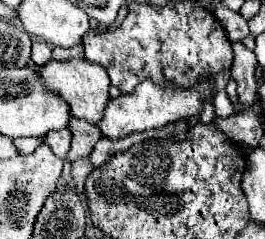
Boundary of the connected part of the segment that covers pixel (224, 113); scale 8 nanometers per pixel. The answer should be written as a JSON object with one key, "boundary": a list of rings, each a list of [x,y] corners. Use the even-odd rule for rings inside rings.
{"boundary":[[[218,91],[214,97],[214,113],[216,117],[230,117],[234,113],[234,107],[226,95],[226,91]]]}

